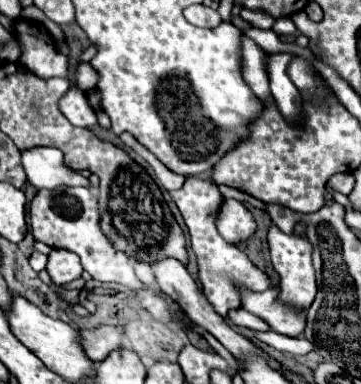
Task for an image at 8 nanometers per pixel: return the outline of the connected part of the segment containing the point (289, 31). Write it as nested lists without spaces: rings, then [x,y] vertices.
[[[281,17],[277,19],[272,27],[272,30],[280,35],[296,35],[298,33],[291,17]]]

